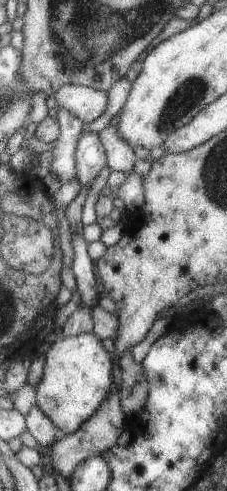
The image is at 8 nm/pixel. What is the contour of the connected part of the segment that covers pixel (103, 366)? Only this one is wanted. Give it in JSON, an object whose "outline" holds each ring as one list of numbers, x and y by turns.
{"outline":[[92,332,67,336,54,341,45,351,42,377,36,388,36,406,55,426,59,434,73,433,89,419,111,393,112,361]]}

